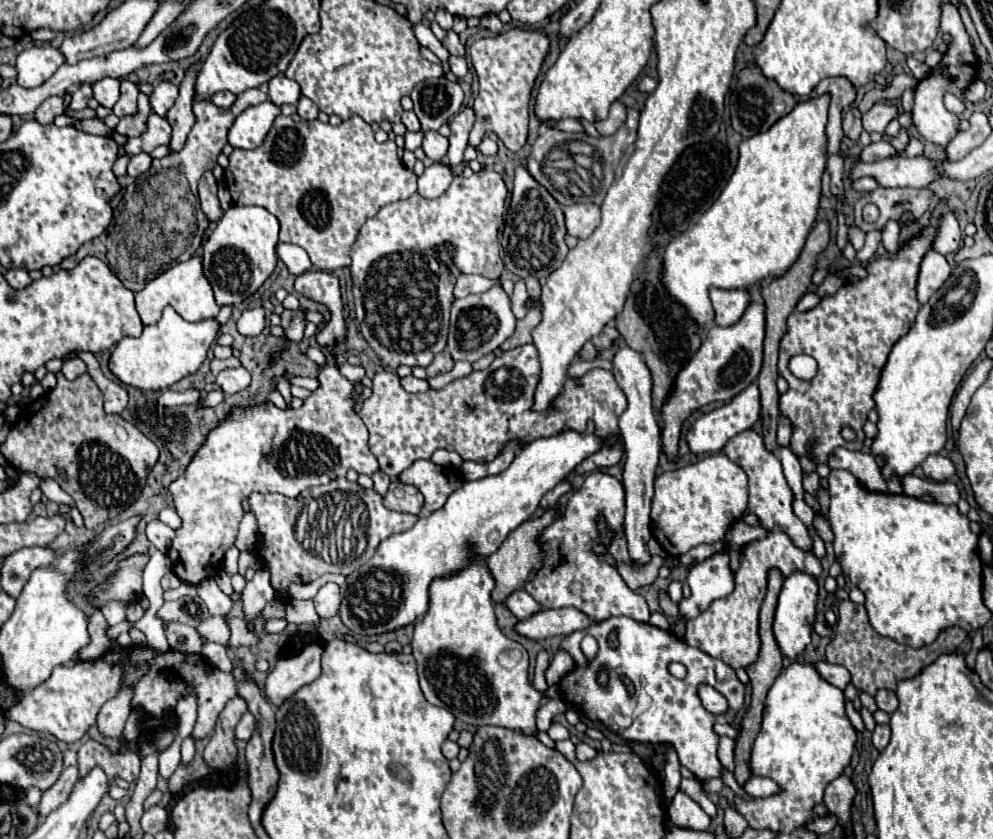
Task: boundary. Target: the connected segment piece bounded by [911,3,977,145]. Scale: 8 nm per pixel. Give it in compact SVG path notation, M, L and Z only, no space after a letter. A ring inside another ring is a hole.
M947 3L943 5L943 17L941 17L941 31L951 35L953 41L943 57L943 63L939 67L933 69L933 73L923 79L917 89L915 89L915 105L913 105L913 123L917 125L919 133L927 139L927 141L933 141L933 143L939 143L939 145L947 145L955 133L957 133L957 127L959 127L959 117L951 111L947 111L943 107L943 95L947 91L955 93L959 99L963 99L965 95L965 89L973 83L975 79L975 73L977 73L977 55L973 53L973 47L971 47L971 41L969 41L969 35L965 31L965 25L959 17L959 11Z

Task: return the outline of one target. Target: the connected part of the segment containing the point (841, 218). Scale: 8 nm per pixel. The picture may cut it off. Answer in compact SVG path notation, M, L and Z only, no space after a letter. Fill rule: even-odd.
M838 213L837 215L838 220L838 231L836 236L836 243L839 249L842 251L847 243L848 240L848 227L845 224L845 215L842 213Z

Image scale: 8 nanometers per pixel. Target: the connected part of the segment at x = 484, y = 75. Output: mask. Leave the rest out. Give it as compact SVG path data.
M509 29L507 33L499 33L495 37L483 37L469 47L471 61L479 77L479 93L473 101L477 119L469 137L469 145L479 147L481 139L491 131L511 151L519 151L525 145L529 123L529 97L547 51L549 39L543 33L523 29Z

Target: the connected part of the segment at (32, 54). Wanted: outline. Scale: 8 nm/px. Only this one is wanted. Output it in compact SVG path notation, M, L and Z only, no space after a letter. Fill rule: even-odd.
M51 43L35 45L19 53L17 57L17 85L21 87L39 87L45 83L61 65L65 57L59 47Z

